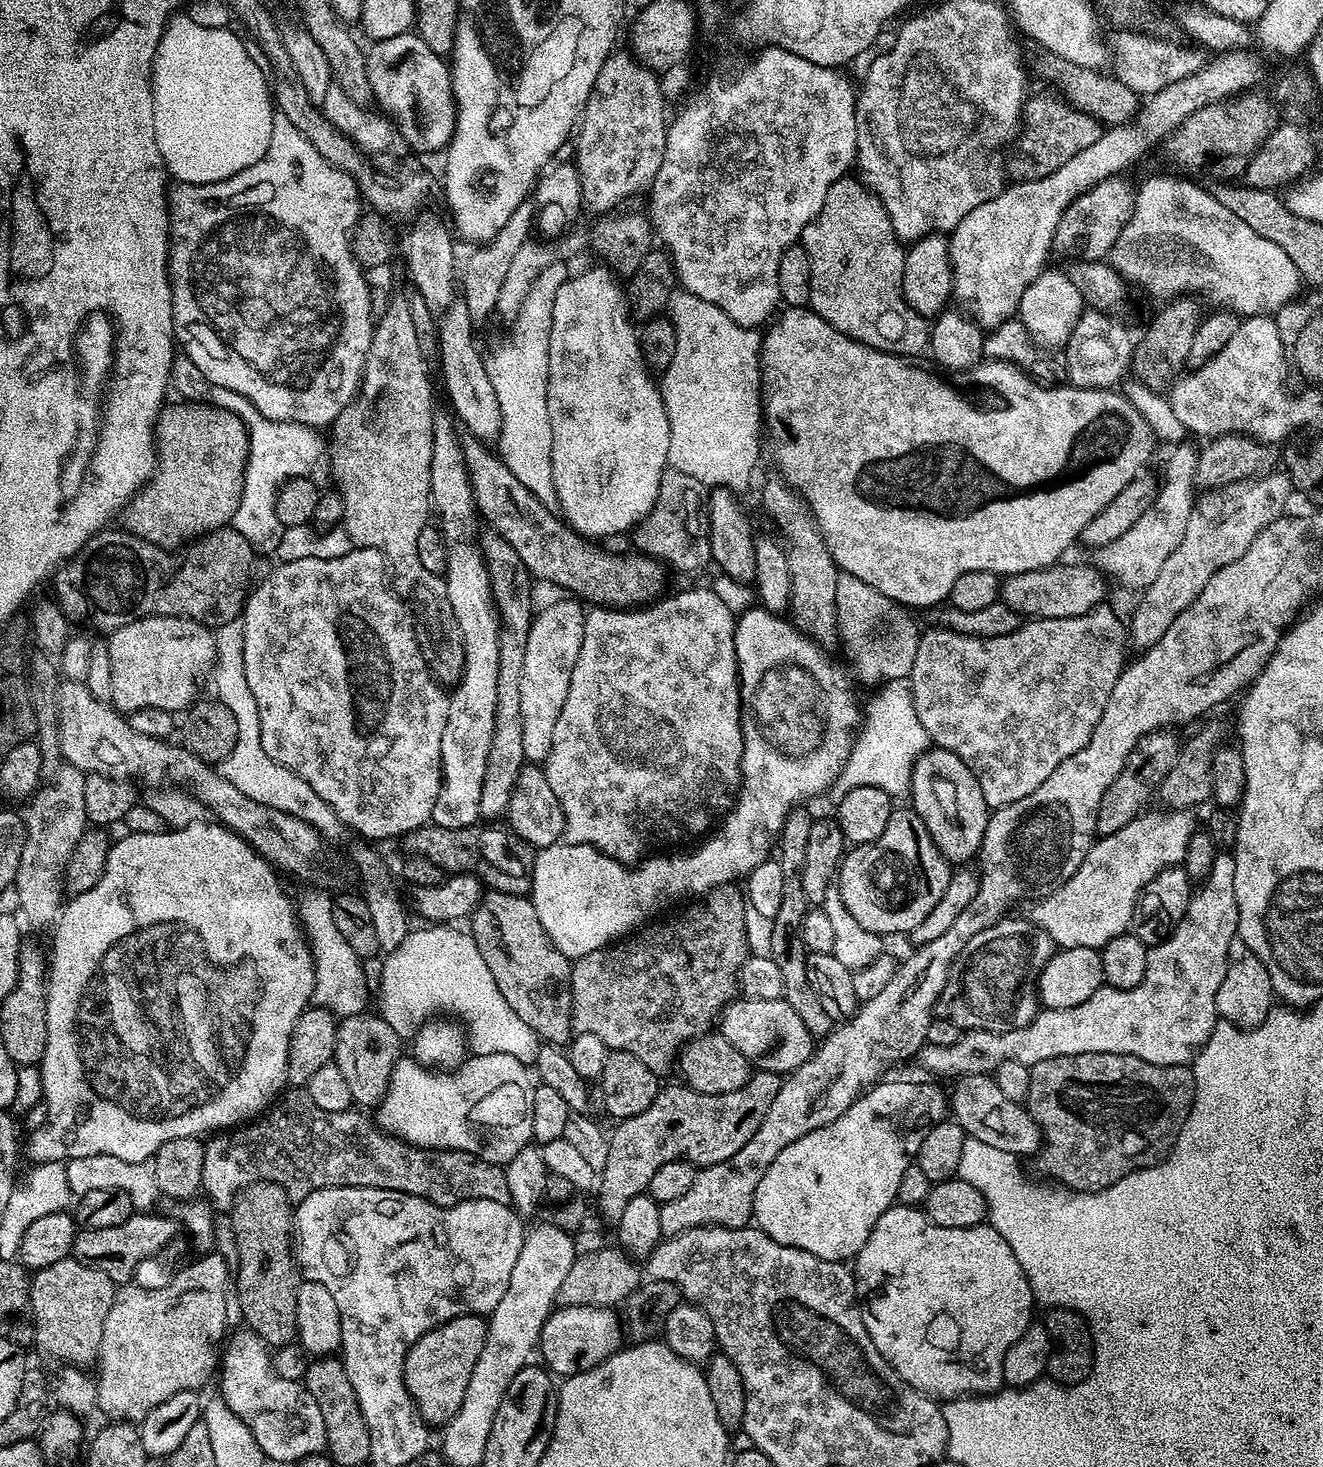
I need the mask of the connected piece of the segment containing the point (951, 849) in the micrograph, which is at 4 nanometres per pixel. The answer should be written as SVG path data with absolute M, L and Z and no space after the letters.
M935 746L923 752L912 768L911 796L911 807L926 822L926 830L945 860L968 860L979 853L990 809L978 778L958 754Z

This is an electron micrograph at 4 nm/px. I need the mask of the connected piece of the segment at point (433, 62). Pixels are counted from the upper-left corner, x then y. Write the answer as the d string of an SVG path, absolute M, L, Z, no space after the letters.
M412 30L402 32L399 35L391 36L388 39L379 40L376 43L373 43L373 45L374 46L371 50L368 50L365 55L367 76L369 77L369 83L371 84L373 97L378 99L378 104L380 100L381 106L385 108L385 110L383 109L385 113L392 112L388 114L391 114L391 117L393 118L399 139L401 136L401 138L410 147L414 148L418 152L422 150L436 150L438 148L440 148L440 150L445 149L448 144L451 143L453 130L456 128L456 96L454 94L452 72L449 63L443 57L434 54L433 50L430 49L430 46L427 46L426 42L423 42L422 38L419 36L419 33Z

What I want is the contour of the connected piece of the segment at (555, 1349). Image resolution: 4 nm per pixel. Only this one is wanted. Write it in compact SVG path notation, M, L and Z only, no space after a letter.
M560 1306L553 1310L542 1326L538 1345L538 1356L545 1360L541 1361L546 1365L548 1371L557 1377L567 1378L598 1366L603 1360L619 1352L622 1347L622 1320L614 1313L612 1308L595 1308L594 1306Z

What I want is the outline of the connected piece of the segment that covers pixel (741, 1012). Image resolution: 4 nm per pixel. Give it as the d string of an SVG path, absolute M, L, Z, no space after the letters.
M737 998L724 1009L718 1020L719 1035L725 1036L726 1039L734 1046L738 1046L738 1050L742 1050L742 1054L748 1056L749 1061L757 1069L765 1072L775 1072L777 1074L787 1074L793 1072L798 1066L802 1066L802 1062L806 1062L811 1058L814 1051L814 1035L811 1030L798 1016L798 1011L786 999L778 1000L749 1000L747 998Z

